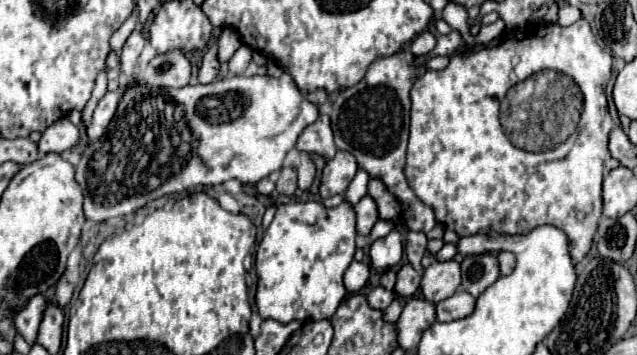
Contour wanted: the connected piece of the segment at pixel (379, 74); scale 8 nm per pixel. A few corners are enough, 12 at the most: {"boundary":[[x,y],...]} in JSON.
{"boundary":[[408,50],[376,58],[338,94],[338,150],[386,184],[404,224],[436,226],[404,176],[410,90]]}

